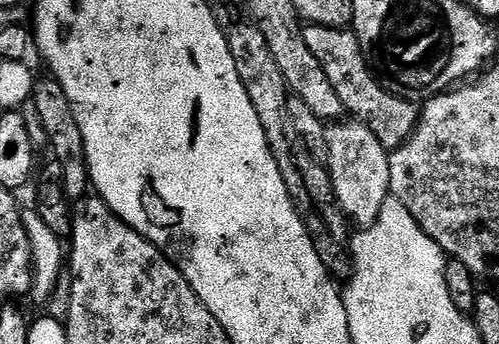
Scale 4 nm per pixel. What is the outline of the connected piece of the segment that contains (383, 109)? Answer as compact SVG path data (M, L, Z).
M306 26L304 32L307 49L311 49L311 53L315 53L319 65L323 65L323 73L327 73L327 81L331 81L331 86L335 88L335 93L339 93L339 101L343 101L346 112L356 122L361 123L367 129L371 129L371 133L375 133L375 137L379 137L379 145L383 145L388 152L396 151L398 147L405 143L405 140L413 136L413 130L416 129L419 118L418 104L414 100L391 95L382 87L374 76L373 68L370 67L368 59L362 53L359 41L352 30Z

